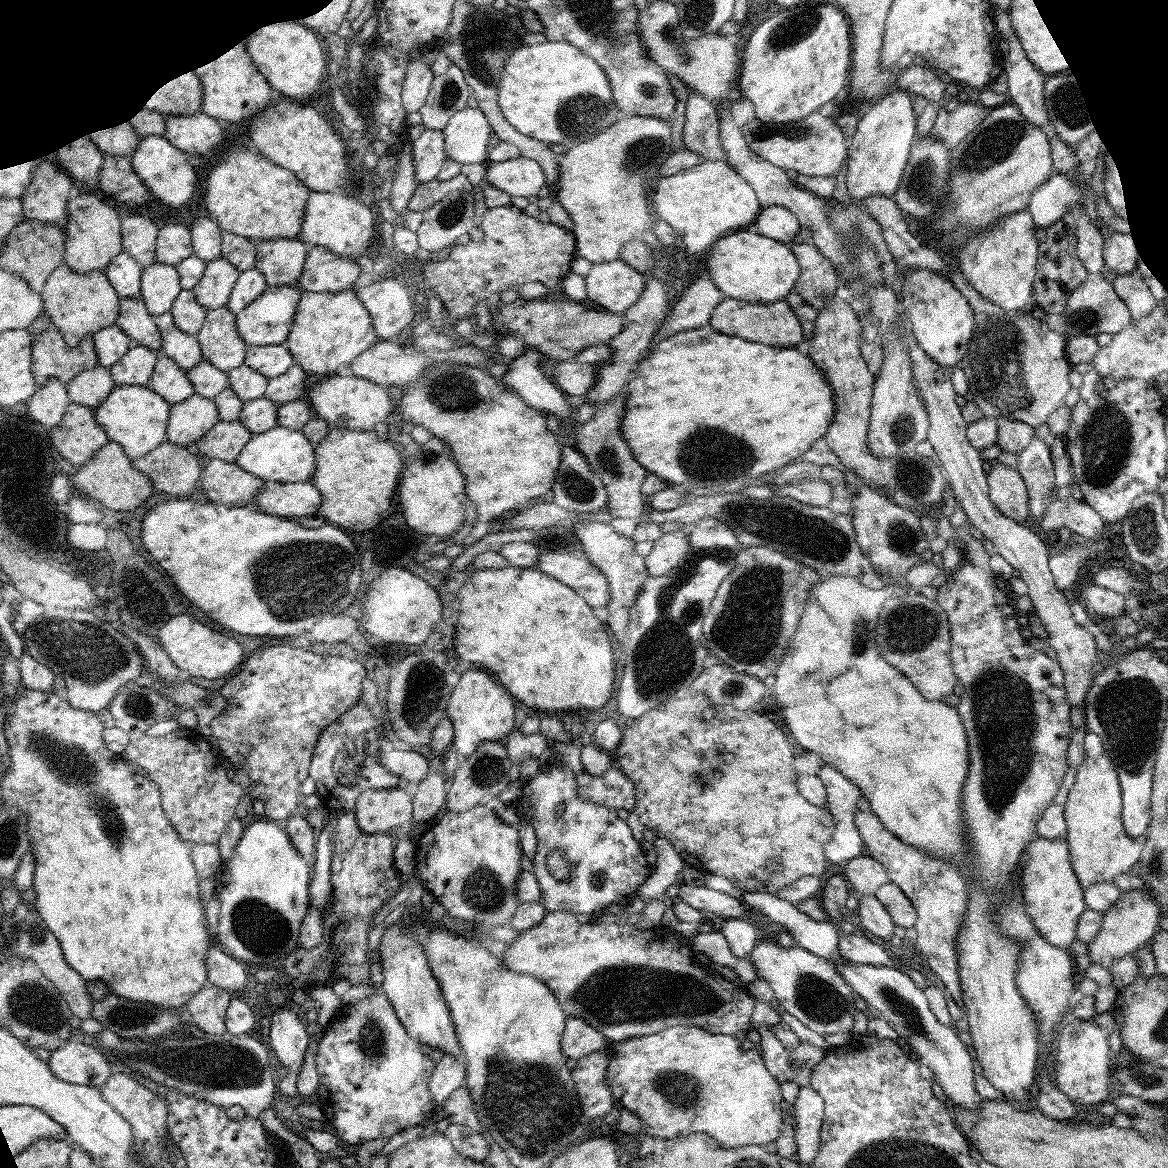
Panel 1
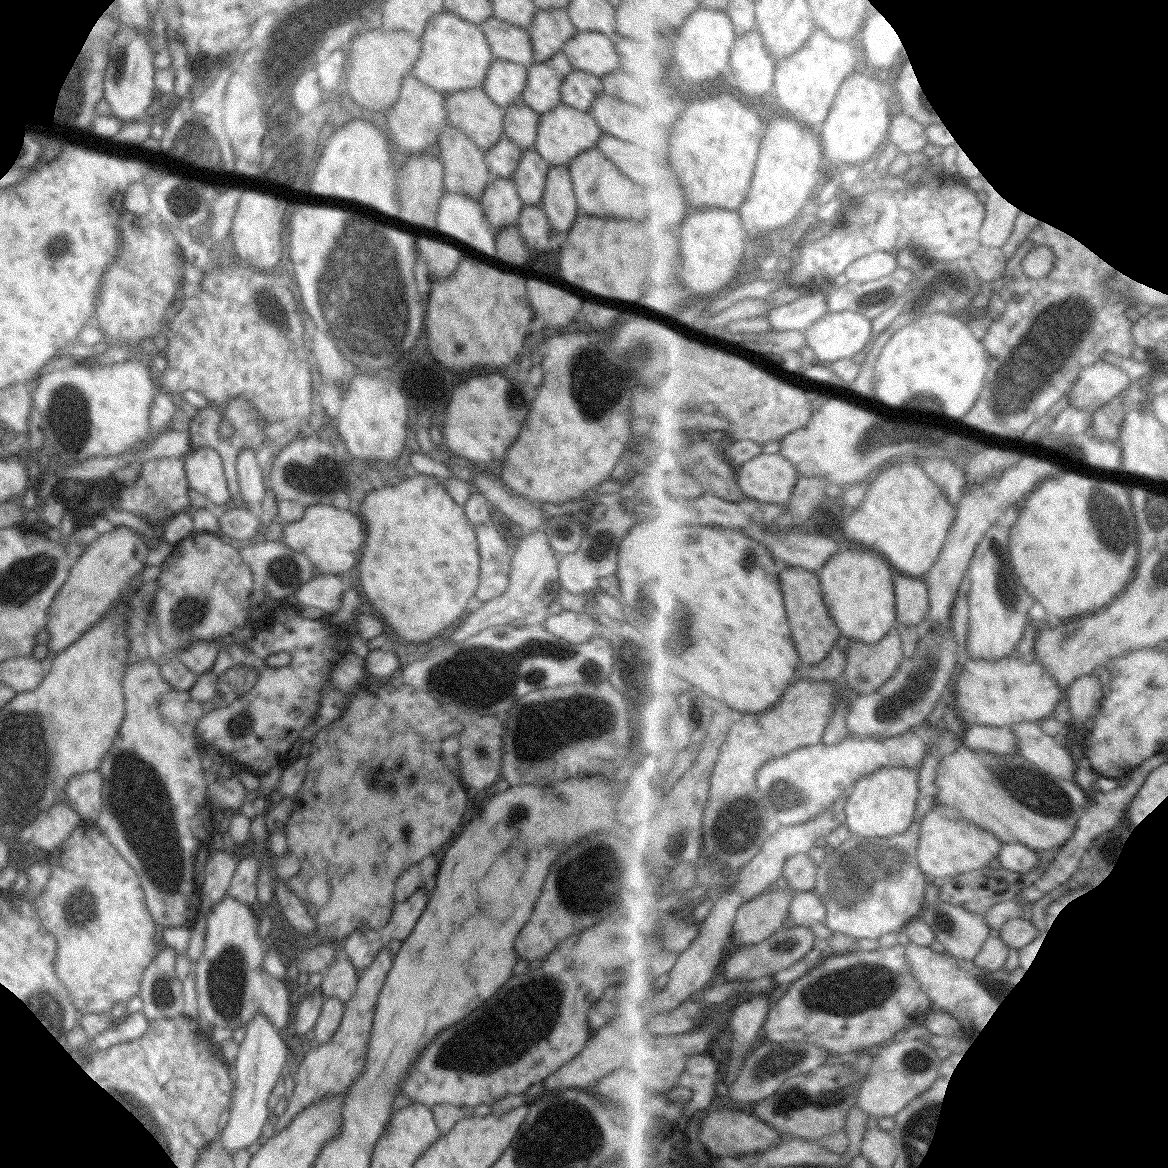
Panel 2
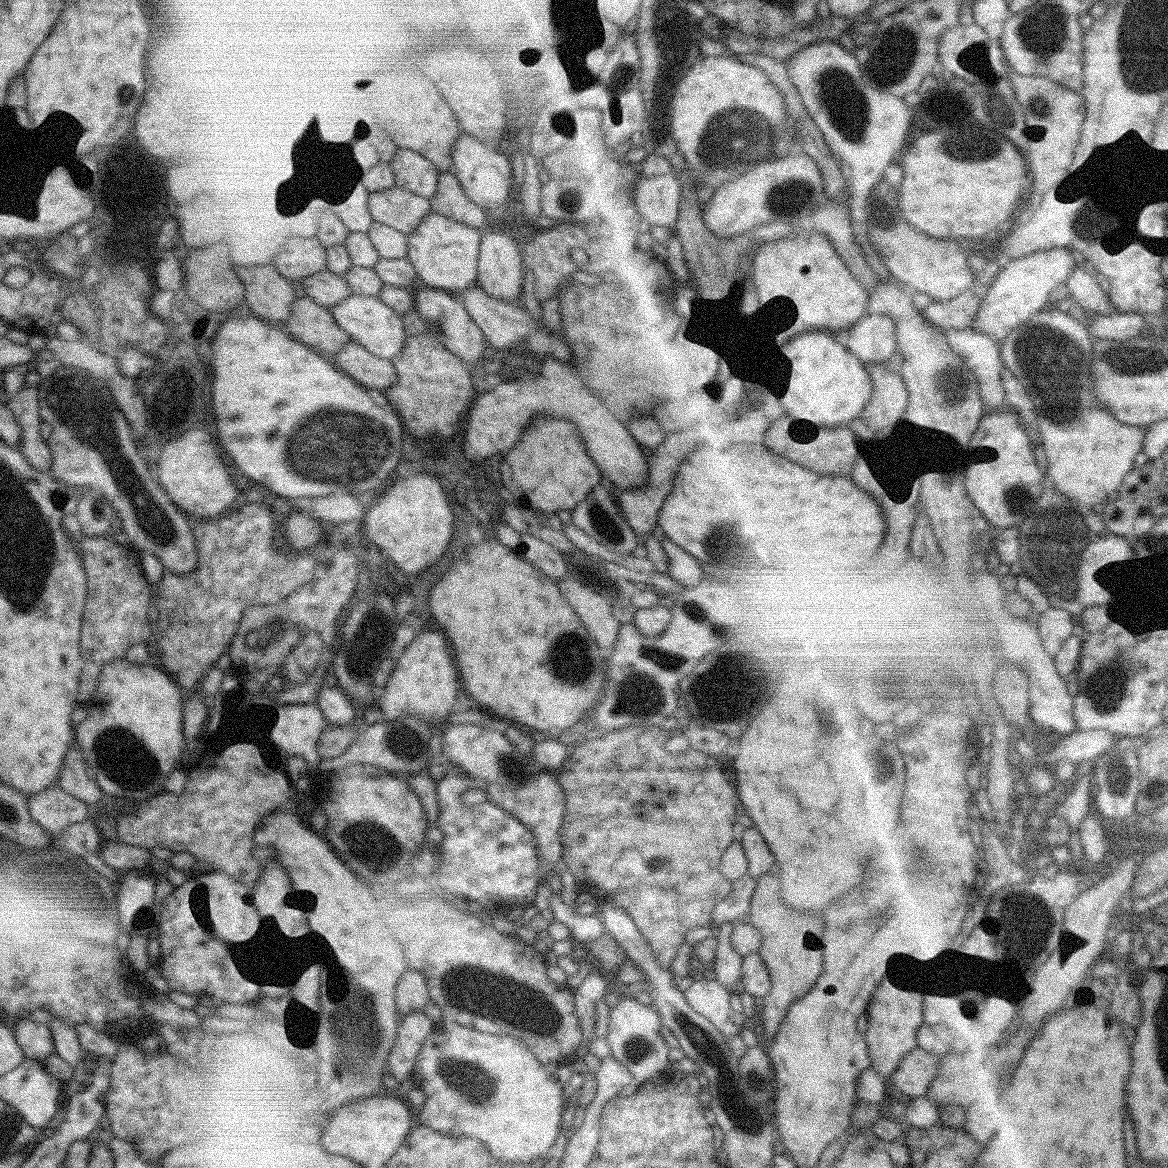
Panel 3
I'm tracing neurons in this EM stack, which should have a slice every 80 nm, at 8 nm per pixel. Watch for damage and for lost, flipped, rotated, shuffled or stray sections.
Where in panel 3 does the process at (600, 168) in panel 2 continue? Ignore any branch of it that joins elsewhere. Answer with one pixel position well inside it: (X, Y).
(397, 209)

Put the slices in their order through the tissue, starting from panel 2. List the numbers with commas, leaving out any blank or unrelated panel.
2, 1, 3

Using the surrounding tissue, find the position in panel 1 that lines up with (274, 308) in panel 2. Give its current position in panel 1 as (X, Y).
(270, 664)

